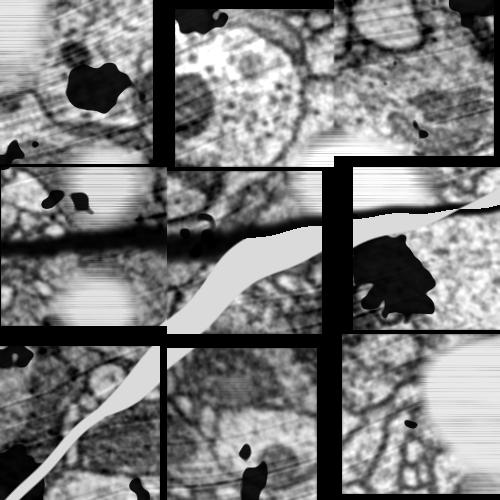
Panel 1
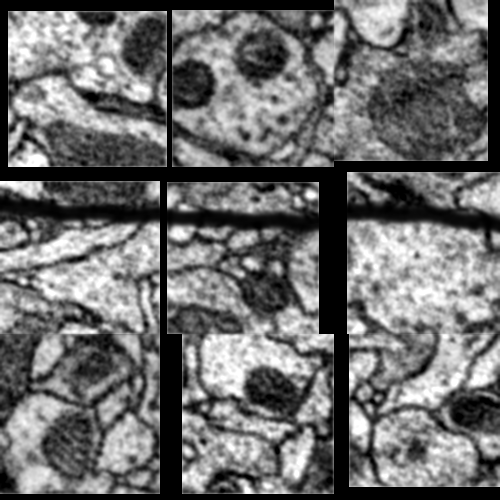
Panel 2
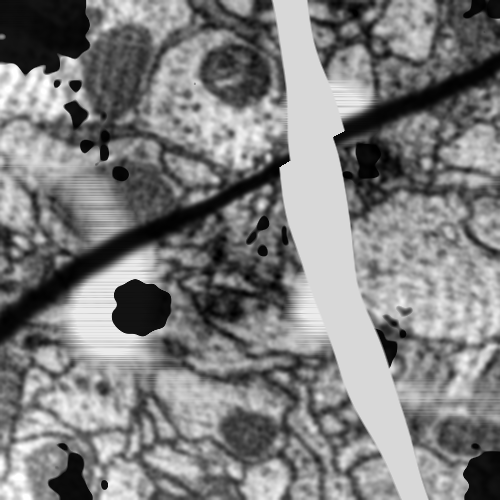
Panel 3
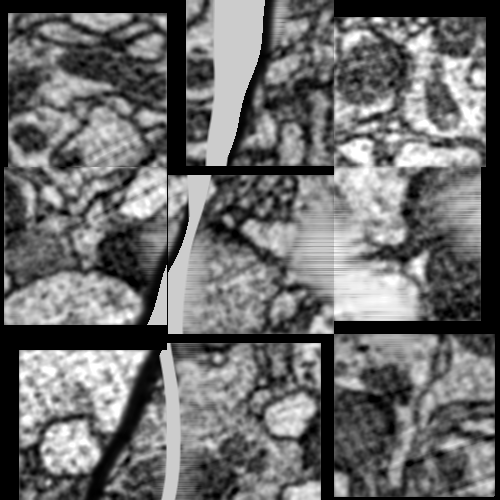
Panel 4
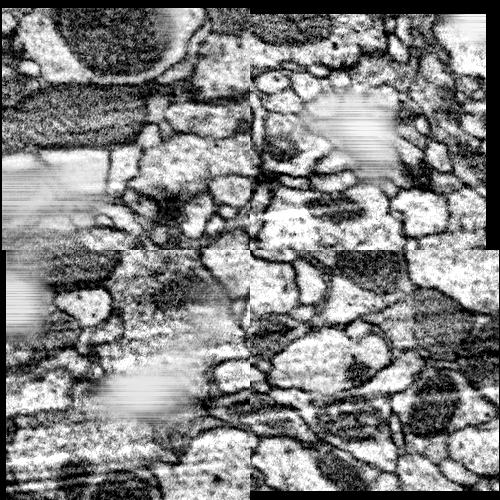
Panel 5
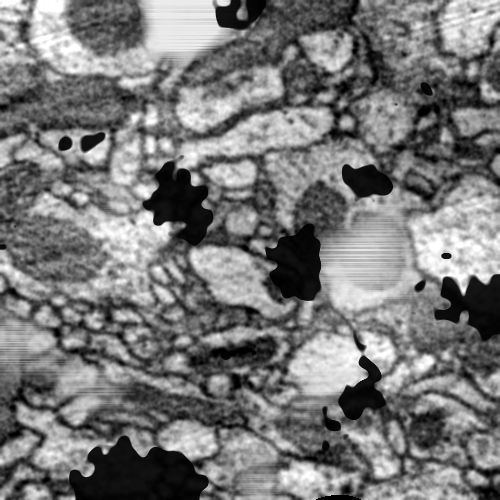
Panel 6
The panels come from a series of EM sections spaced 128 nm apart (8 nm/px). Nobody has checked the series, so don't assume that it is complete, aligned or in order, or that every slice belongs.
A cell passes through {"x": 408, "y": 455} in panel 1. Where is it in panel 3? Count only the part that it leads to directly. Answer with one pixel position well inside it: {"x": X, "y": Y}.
{"x": 331, "y": 425}

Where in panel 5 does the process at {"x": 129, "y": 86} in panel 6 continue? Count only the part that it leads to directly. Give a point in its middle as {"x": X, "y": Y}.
{"x": 183, "y": 71}

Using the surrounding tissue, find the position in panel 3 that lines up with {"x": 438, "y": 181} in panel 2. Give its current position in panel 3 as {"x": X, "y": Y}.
{"x": 416, "y": 139}

